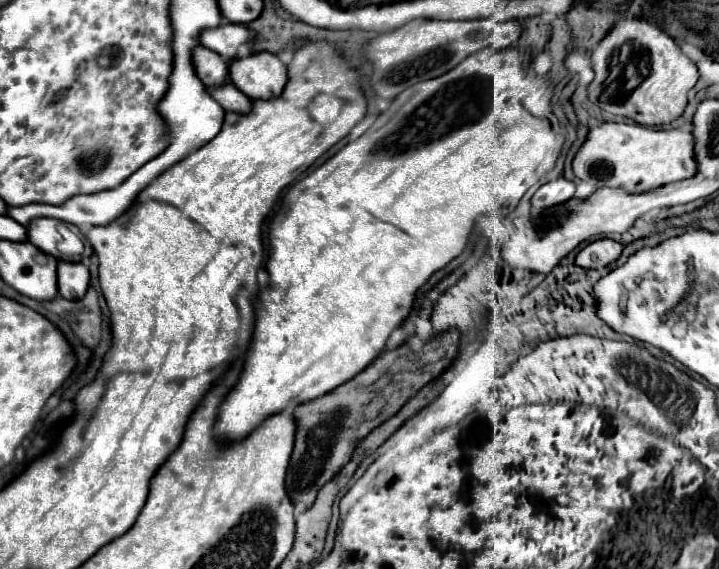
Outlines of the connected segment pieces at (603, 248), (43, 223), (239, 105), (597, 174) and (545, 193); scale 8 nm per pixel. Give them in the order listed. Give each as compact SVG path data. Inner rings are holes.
M596 240L592 244L588 244L584 250L580 250L580 254L576 256L576 264L580 268L604 268L612 262L616 262L622 254L622 244L616 240Z
M36 218L28 224L28 240L42 252L62 260L62 254L56 248L56 244L62 240L62 236L58 234L56 226L58 226L58 220L54 220L54 218Z
M230 82L220 84L220 88L206 88L208 94L212 98L216 98L216 102L230 112L248 112L250 108L250 98L246 94L242 94L240 90L236 90Z
M604 122L588 132L586 142L572 162L576 178L582 182L596 182L596 186L624 188L628 194L650 192L664 184L692 178L698 170L694 156L694 136L690 132L654 130L638 124Z
M558 178L536 190L536 194L532 196L532 206L538 210L544 210L544 208L552 208L556 204L564 204L574 196L574 190L576 190L576 186L572 182L568 182L566 178Z

